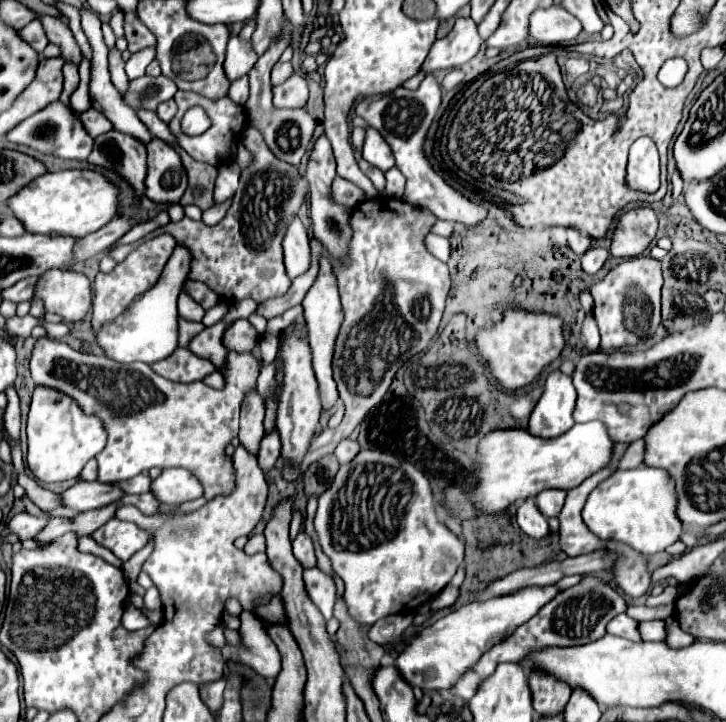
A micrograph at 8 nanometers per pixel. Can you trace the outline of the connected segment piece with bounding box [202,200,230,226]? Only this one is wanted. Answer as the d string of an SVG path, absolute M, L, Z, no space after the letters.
M230 200L224 202L224 204L218 204L218 206L212 206L212 208L204 210L204 212L202 212L202 222L204 222L206 226L218 224L218 222L224 218L224 212L228 210L228 204L230 204Z

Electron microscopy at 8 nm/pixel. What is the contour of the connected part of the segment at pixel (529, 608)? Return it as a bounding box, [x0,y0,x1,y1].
[394,586,560,690]

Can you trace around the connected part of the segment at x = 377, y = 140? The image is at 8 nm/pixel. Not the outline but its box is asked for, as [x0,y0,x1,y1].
[362,128,394,172]

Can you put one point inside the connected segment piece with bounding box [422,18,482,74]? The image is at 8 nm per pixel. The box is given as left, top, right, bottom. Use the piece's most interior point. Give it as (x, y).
(462, 44)

